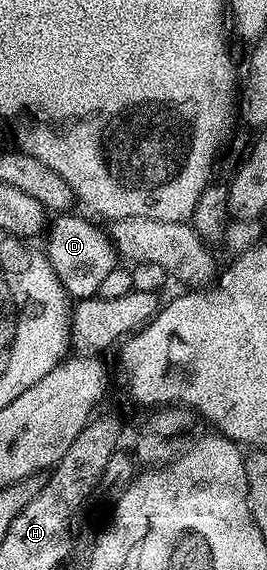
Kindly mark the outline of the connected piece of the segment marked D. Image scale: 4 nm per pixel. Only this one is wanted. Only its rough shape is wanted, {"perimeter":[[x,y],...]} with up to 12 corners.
{"perimeter":[[76,212],[52,218],[43,252],[73,299],[118,268],[108,232]]}

